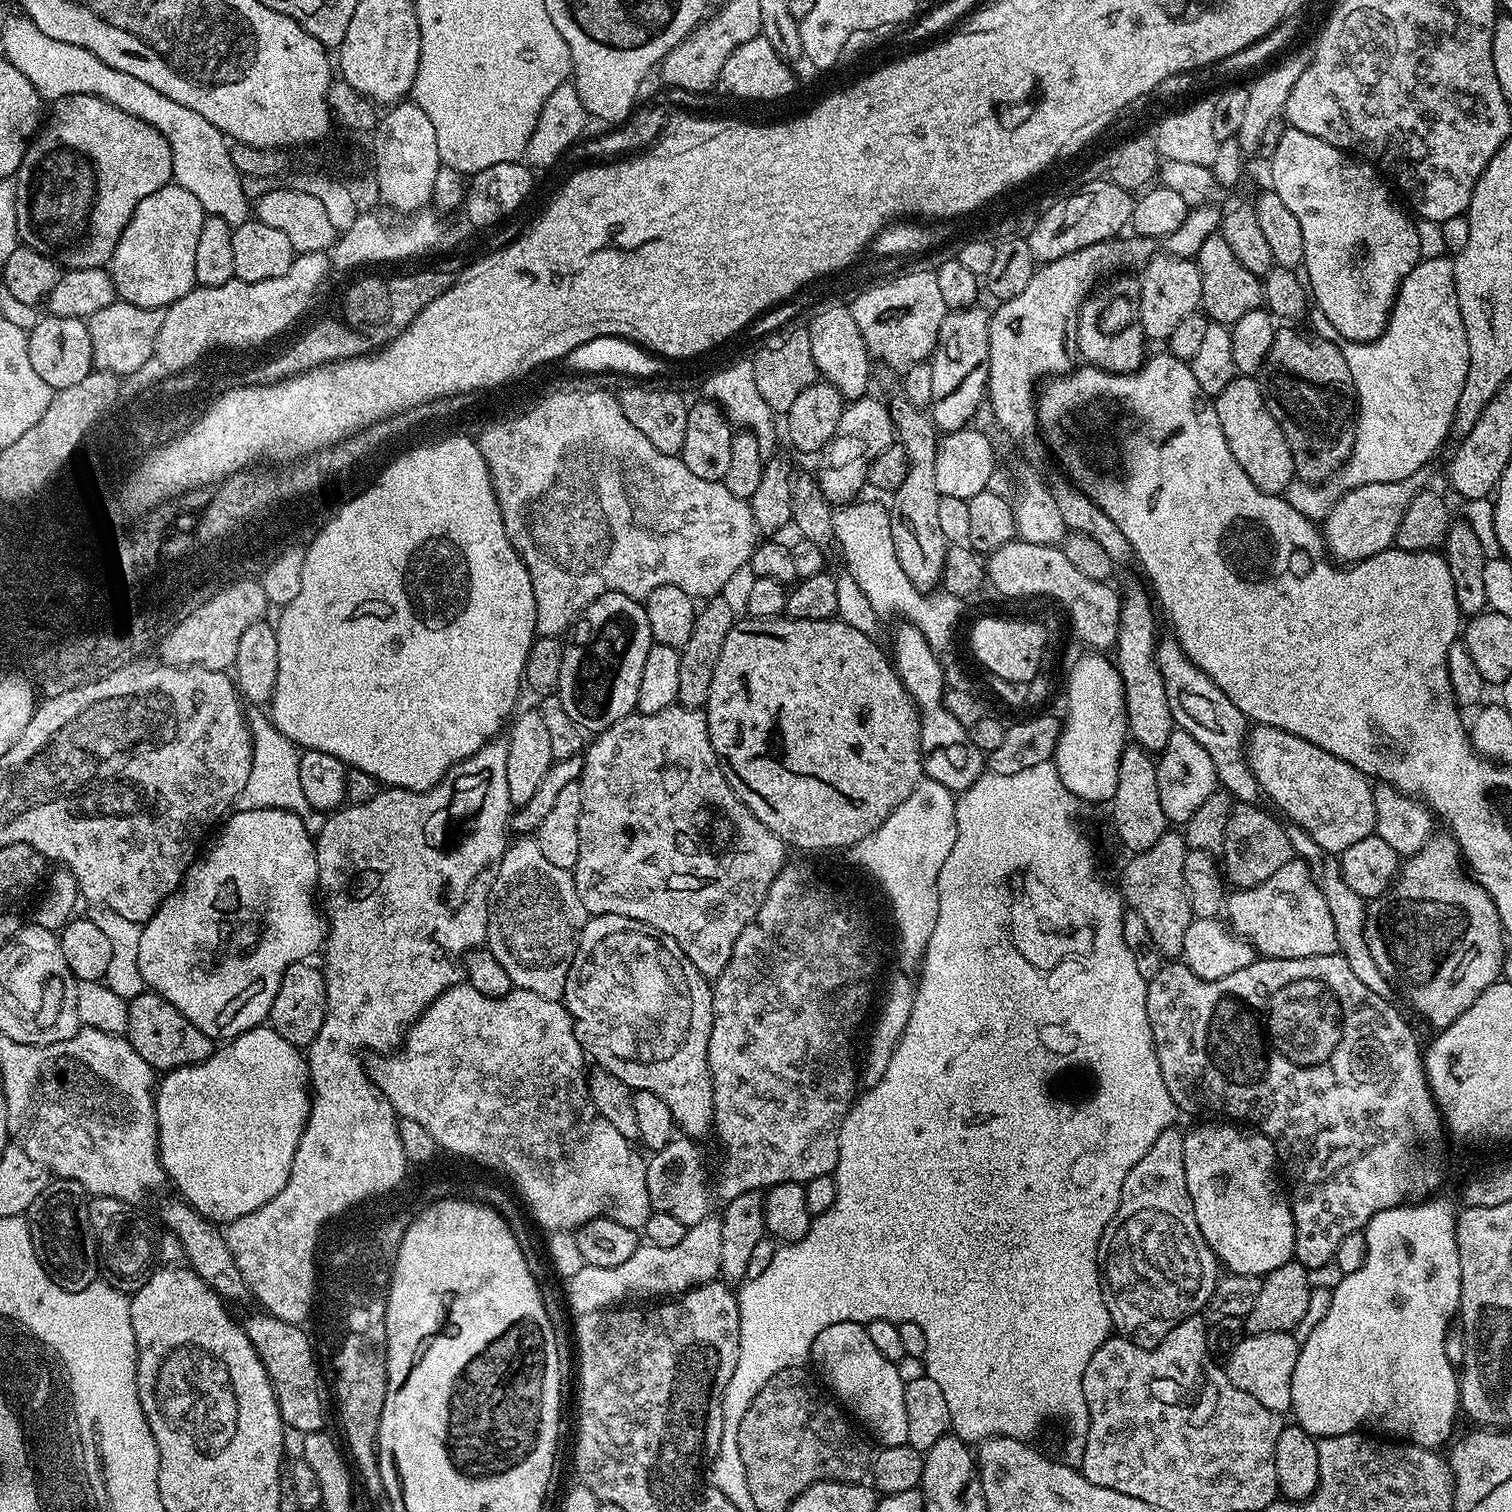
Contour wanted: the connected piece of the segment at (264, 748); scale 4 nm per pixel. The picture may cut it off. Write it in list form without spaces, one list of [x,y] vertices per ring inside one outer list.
[[[267,716],[251,719],[248,732],[252,740],[252,758],[250,776],[242,788],[236,806],[239,811],[246,809],[286,809],[300,815],[309,813],[306,796],[299,781],[298,766],[300,765],[299,749],[277,730],[274,723]]]

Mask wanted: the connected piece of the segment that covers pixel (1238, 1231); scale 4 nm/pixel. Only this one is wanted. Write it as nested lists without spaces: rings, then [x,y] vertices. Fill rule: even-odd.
[[[1220,1122],[1224,1124],[1200,1124],[1197,1128],[1184,1132],[1184,1165],[1186,1166],[1186,1190],[1190,1190],[1190,1202],[1194,1202],[1194,1218],[1198,1218],[1198,1230],[1202,1230],[1202,1238],[1210,1246],[1217,1261],[1228,1267],[1229,1273],[1237,1276],[1259,1276],[1261,1278],[1269,1272],[1278,1270],[1278,1266],[1289,1263],[1296,1251],[1296,1235],[1294,1234],[1294,1218],[1289,1197],[1280,1188],[1276,1188],[1276,1172],[1278,1176],[1278,1157],[1276,1145],[1272,1139],[1252,1126],[1241,1126],[1236,1122]]]

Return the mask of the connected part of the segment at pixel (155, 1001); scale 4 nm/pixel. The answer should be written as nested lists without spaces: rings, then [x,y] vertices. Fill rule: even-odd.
[[[145,990],[139,992],[128,1003],[128,1028],[126,1039],[142,1054],[146,1063],[161,1073],[171,1072],[173,1068],[185,1068],[191,1064],[201,1064],[210,1058],[214,1051],[213,1037],[202,1034],[190,1018],[186,1018],[170,1002],[163,1000],[158,993]]]

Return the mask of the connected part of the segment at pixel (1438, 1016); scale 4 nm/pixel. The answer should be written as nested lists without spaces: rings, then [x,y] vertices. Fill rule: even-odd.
[[[1433,834],[1426,842],[1426,846],[1422,846],[1422,850],[1418,850],[1403,861],[1392,887],[1377,896],[1376,899],[1367,901],[1368,913],[1366,914],[1366,946],[1370,946],[1370,954],[1374,957],[1374,962],[1378,962],[1378,970],[1382,970],[1382,974],[1390,982],[1396,982],[1396,979],[1399,978],[1400,968],[1404,971],[1404,976],[1408,979],[1408,996],[1412,999],[1413,1006],[1433,1024],[1433,1029],[1436,1030],[1448,1028],[1450,1022],[1454,1022],[1459,1016],[1466,1014],[1466,1010],[1470,1010],[1470,1006],[1474,1006],[1478,994],[1482,994],[1482,990],[1486,990],[1491,984],[1495,984],[1501,979],[1506,951],[1506,945],[1504,945],[1506,933],[1503,926],[1500,925],[1500,915],[1492,901],[1492,896],[1479,881],[1466,871],[1466,865],[1460,854],[1460,847],[1456,845],[1456,839],[1450,834],[1443,835]]]

